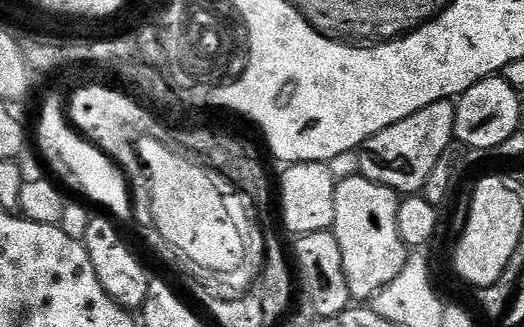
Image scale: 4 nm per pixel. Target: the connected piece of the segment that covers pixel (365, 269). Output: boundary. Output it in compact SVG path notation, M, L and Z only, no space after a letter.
M354 174L337 180L337 205L331 231L343 254L343 274L354 301L372 301L391 278L403 270L407 249L399 238L398 203L398 193L363 175Z

